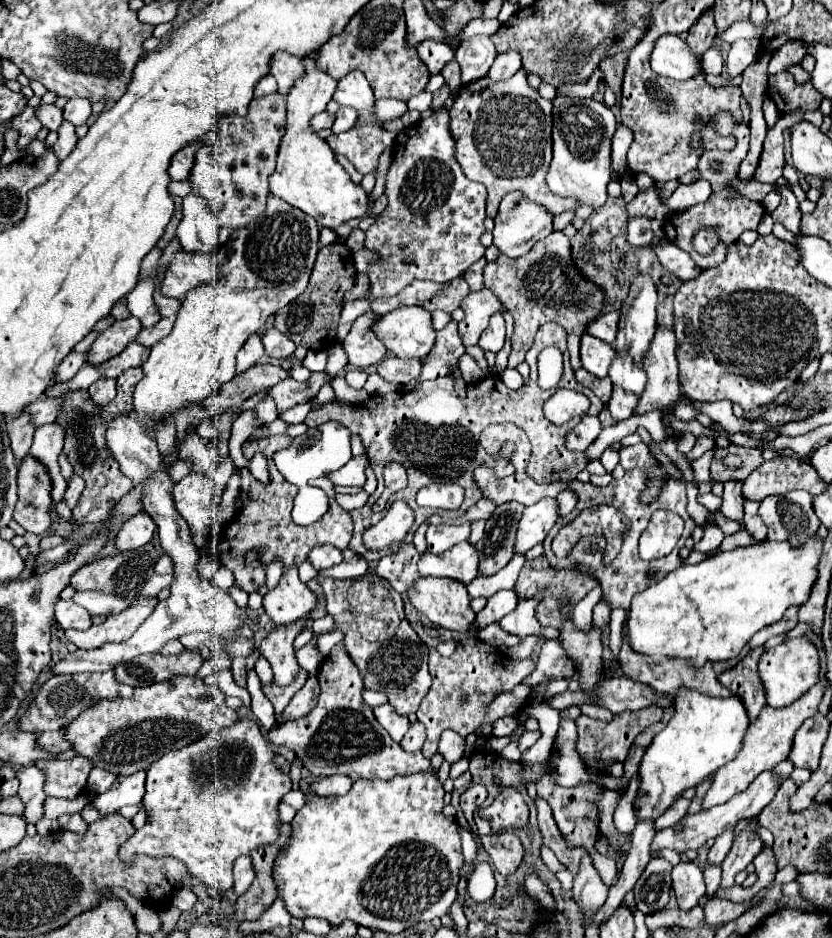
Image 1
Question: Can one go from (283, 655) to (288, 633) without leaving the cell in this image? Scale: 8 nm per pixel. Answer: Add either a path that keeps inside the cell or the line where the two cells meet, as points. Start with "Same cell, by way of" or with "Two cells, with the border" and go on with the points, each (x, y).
Same cell, by way of (288, 642)

